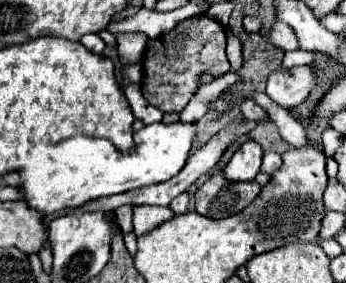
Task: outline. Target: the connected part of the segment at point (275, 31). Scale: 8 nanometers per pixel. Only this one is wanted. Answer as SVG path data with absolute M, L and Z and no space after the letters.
M275 19L273 27L271 27L269 41L271 41L277 49L281 49L281 51L293 51L293 49L297 49L295 31L293 31L287 23L283 23L283 21L279 21L279 19Z

